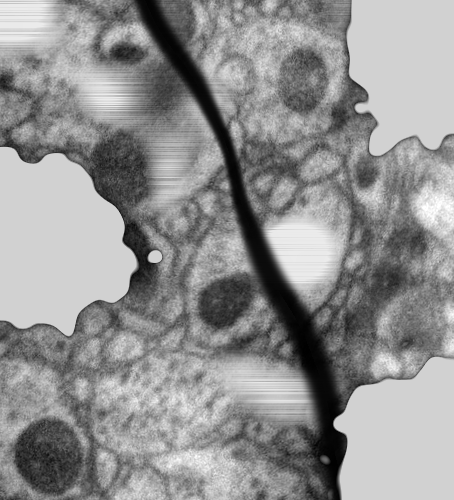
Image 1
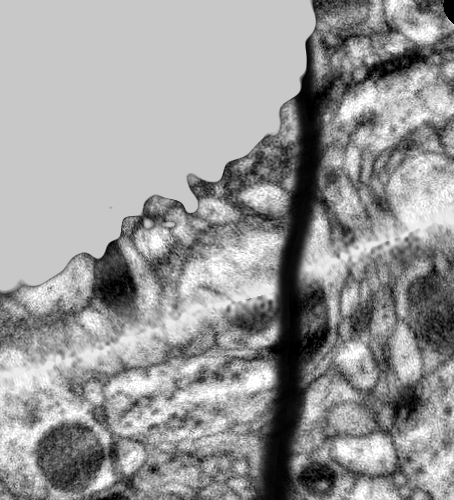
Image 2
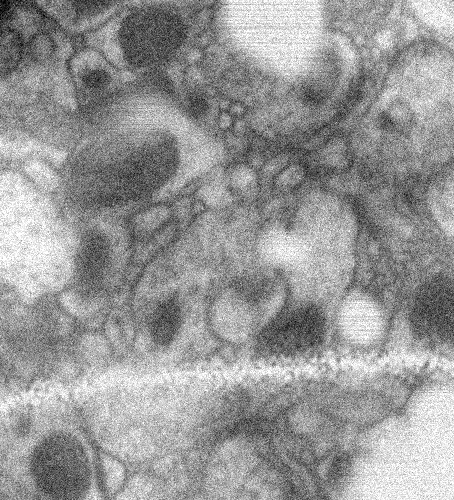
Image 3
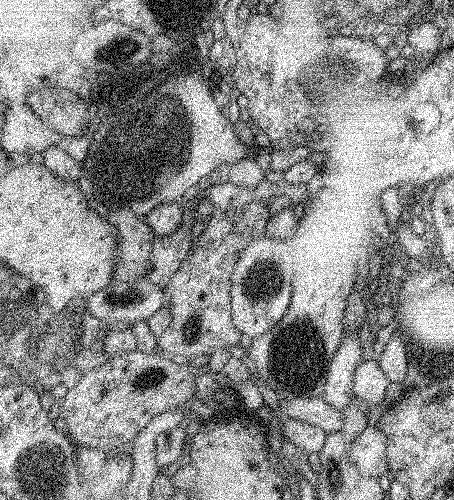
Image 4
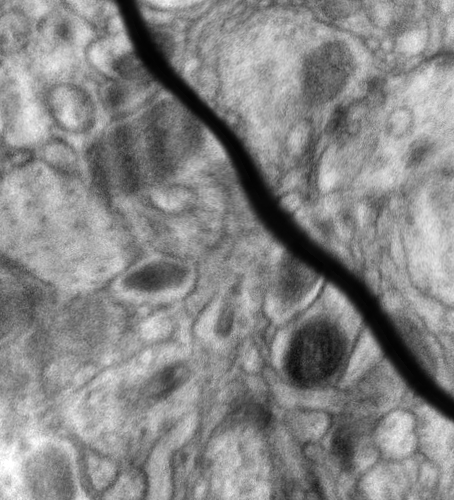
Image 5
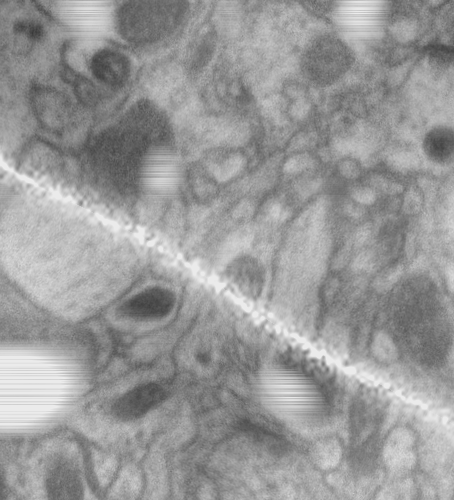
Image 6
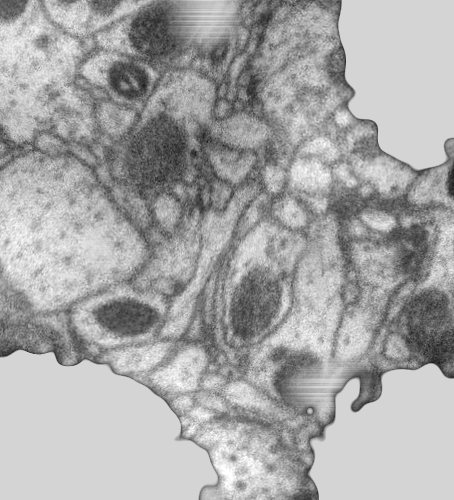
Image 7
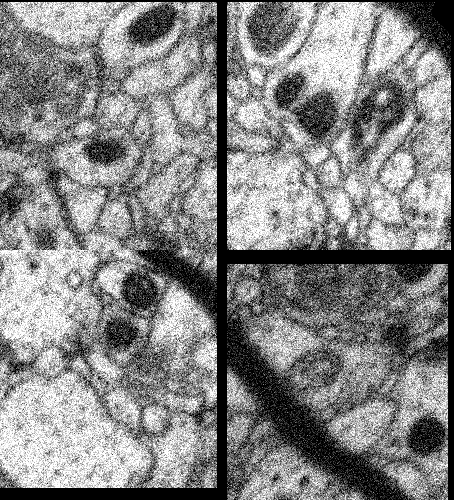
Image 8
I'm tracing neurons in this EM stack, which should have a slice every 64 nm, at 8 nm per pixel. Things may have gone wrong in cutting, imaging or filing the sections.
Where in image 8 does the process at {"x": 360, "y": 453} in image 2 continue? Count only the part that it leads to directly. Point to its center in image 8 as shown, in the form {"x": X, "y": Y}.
{"x": 401, "y": 167}

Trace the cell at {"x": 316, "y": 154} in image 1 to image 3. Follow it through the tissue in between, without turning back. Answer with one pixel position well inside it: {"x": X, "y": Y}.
{"x": 336, "y": 155}

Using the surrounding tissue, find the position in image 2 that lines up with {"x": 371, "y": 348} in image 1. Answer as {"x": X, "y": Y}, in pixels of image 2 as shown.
{"x": 395, "y": 332}

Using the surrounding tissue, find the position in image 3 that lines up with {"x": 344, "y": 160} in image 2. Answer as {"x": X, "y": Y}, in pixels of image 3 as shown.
{"x": 379, "y": 160}

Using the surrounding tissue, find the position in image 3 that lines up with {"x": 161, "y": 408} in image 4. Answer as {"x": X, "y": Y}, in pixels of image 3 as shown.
{"x": 176, "y": 425}

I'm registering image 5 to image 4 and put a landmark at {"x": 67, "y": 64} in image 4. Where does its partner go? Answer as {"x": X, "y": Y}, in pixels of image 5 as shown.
{"x": 83, "y": 64}

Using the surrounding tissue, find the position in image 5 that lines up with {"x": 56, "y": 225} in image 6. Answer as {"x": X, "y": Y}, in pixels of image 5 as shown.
{"x": 47, "y": 209}

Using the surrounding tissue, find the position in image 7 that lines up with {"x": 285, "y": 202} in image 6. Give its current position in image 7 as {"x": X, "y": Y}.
{"x": 293, "y": 209}

